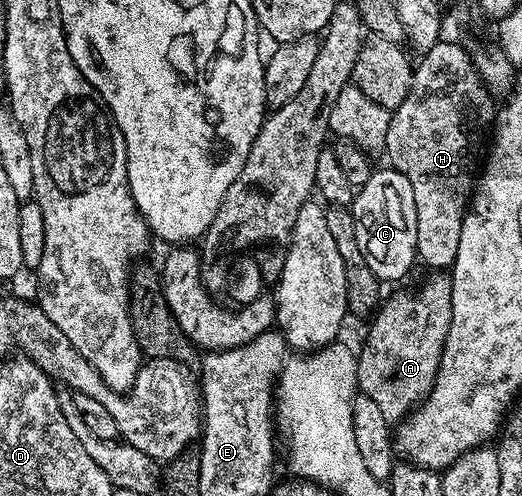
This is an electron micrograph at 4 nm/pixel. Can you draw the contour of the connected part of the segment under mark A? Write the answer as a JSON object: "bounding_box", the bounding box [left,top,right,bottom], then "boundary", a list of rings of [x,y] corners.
{"bounding_box":[357,274,451,422],"boundary":[[[435,274],[425,286],[435,291],[435,304],[427,304],[423,312],[435,308],[435,316],[427,316],[427,324],[411,324],[411,308],[423,304],[423,296],[415,291],[401,293],[389,301],[376,316],[367,332],[363,349],[357,352],[357,388],[364,396],[377,402],[378,409],[388,422],[402,421],[431,391],[441,362],[445,338],[451,321],[451,278],[447,274]]]}

